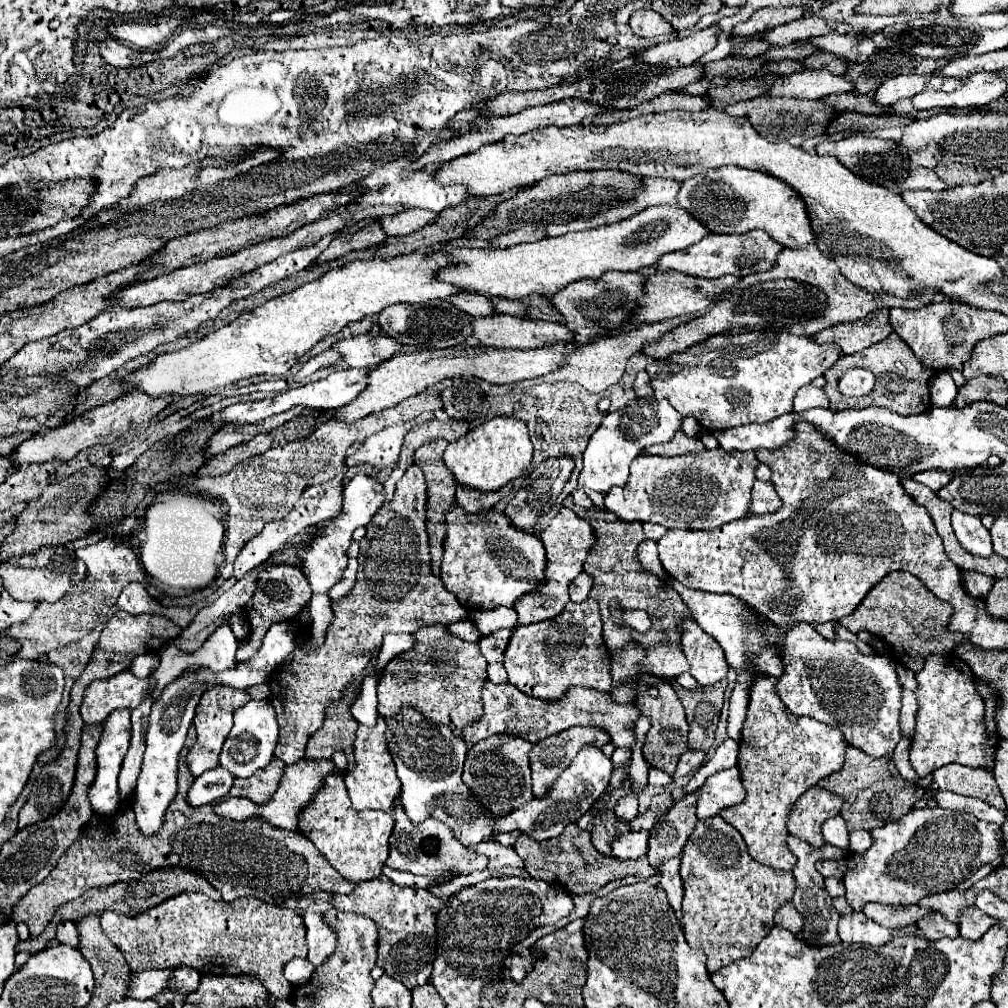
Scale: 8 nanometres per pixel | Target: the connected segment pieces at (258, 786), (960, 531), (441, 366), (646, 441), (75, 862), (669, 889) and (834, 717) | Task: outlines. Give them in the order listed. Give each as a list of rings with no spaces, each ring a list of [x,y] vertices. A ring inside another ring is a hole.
[[[273,759],[263,771],[255,773],[253,777],[235,779],[229,795],[231,797],[249,797],[255,803],[269,801],[279,785],[279,779],[283,775],[283,767],[285,767],[283,761]]]
[[[953,511],[951,525],[955,529],[955,535],[961,543],[961,547],[973,555],[989,557],[993,553],[993,543],[989,531],[981,525],[981,519],[977,515],[967,515],[961,511]]]
[[[557,343],[551,347],[541,347],[541,349],[529,349],[529,351],[519,351],[519,349],[489,349],[489,347],[453,347],[453,349],[431,349],[431,351],[417,351],[417,353],[407,353],[407,355],[397,355],[391,357],[387,363],[381,363],[367,373],[367,387],[361,391],[359,397],[355,397],[347,407],[339,407],[339,411],[319,411],[317,421],[325,419],[343,419],[345,423],[353,423],[361,417],[367,417],[371,413],[389,409],[405,401],[407,397],[419,395],[431,385],[441,383],[443,379],[453,379],[453,377],[479,377],[485,379],[491,385],[509,385],[515,381],[523,379],[533,379],[545,373],[555,371],[565,359],[567,353],[575,351],[577,343]]]
[[[635,399],[627,407],[605,413],[601,425],[591,435],[589,445],[583,453],[583,469],[579,473],[579,485],[599,493],[607,493],[615,483],[627,483],[631,461],[647,447],[657,443],[667,443],[673,439],[675,431],[681,427],[681,415],[669,401]]]
[[[191,727],[185,747],[179,755],[179,791],[167,809],[163,829],[153,837],[143,837],[133,823],[133,811],[125,809],[125,801],[111,817],[93,815],[79,839],[61,855],[57,867],[49,873],[43,885],[39,883],[31,887],[29,893],[13,907],[13,921],[25,921],[29,925],[31,937],[41,935],[53,919],[55,911],[61,905],[81,897],[89,887],[99,889],[117,881],[139,879],[147,871],[169,865],[185,867],[189,871],[195,871],[197,875],[203,875],[223,895],[225,901],[233,901],[237,897],[255,897],[265,903],[279,905],[293,897],[313,895],[313,891],[355,891],[357,885],[343,879],[305,835],[277,829],[263,819],[237,823],[231,819],[213,817],[211,805],[193,809],[187,803],[187,791],[195,779],[187,767],[187,751],[195,743],[195,739],[195,727]],[[187,809],[189,823],[185,827],[177,827],[173,821],[173,813],[187,813]]]
[[[679,857],[669,859],[663,863],[661,869],[661,887],[667,893],[667,901],[673,907],[677,919],[681,921],[681,901],[683,901],[683,883],[679,877]]]
[[[769,623],[765,637],[769,643],[783,645],[785,671],[777,683],[777,691],[785,707],[795,715],[813,717],[831,727],[843,731],[849,745],[865,751],[871,757],[883,757],[893,753],[895,745],[901,739],[899,729],[899,711],[901,711],[901,683],[895,673],[895,661],[891,655],[865,655],[851,641],[831,641],[817,633],[811,625],[799,623],[795,627],[775,627]]]

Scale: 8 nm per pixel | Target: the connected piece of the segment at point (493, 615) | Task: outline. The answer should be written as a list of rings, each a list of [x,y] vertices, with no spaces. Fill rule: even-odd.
[[[495,607],[489,611],[471,611],[469,619],[477,625],[481,635],[491,635],[499,629],[515,629],[517,623],[517,611],[511,607]]]

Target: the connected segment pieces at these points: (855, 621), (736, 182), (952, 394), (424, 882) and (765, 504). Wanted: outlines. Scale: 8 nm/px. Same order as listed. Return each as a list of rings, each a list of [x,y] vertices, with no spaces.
[[[895,571],[891,575],[885,575],[883,581],[879,581],[859,603],[859,607],[843,617],[839,623],[847,627],[851,633],[859,631],[871,631],[879,635],[891,649],[895,661],[915,669],[925,663],[927,655],[946,655],[953,651],[953,645],[965,641],[967,635],[955,635],[947,631],[947,623],[951,621],[951,605],[943,603],[941,599],[935,599],[927,587],[923,587],[921,579],[907,573],[907,571]]]
[[[721,167],[717,171],[707,171],[705,175],[695,175],[681,183],[681,189],[677,193],[677,205],[691,213],[695,219],[699,219],[711,233],[747,233],[751,229],[763,229],[777,243],[789,249],[803,247],[813,241],[809,217],[801,197],[787,183],[771,175],[763,175],[761,171],[749,171],[743,167]]]
[[[949,371],[935,373],[931,377],[929,389],[931,389],[931,403],[937,407],[949,407],[949,405],[953,405],[955,397],[957,397],[957,387],[955,387]]]
[[[383,867],[383,875],[389,877],[393,883],[401,885],[401,887],[429,887],[429,885],[435,885],[433,879],[427,879],[427,877],[415,877],[411,873],[405,873],[405,871],[395,871],[391,867]]]
[[[755,481],[751,495],[753,495],[753,503],[751,503],[749,515],[773,513],[773,511],[777,511],[783,505],[779,501],[779,495],[775,493],[773,485],[771,483],[765,483],[765,481]]]

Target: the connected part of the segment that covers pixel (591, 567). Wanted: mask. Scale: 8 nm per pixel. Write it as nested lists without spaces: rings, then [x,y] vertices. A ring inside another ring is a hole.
[[[567,495],[563,501],[565,507],[575,511],[579,517],[583,517],[595,531],[595,547],[591,547],[583,571],[587,575],[593,575],[593,589],[589,593],[591,599],[597,599],[601,607],[601,617],[603,617],[603,637],[609,647],[609,651],[619,651],[623,643],[643,643],[643,647],[659,647],[659,643],[675,643],[681,647],[681,623],[683,619],[693,619],[691,611],[687,605],[683,605],[681,595],[665,581],[657,579],[653,573],[645,571],[637,563],[637,545],[645,541],[643,529],[639,521],[623,521],[615,513],[607,509],[583,509],[573,503],[573,497]],[[617,599],[625,609],[643,609],[651,615],[651,629],[647,633],[637,633],[629,627],[619,627],[611,621],[609,615],[609,601]]]

